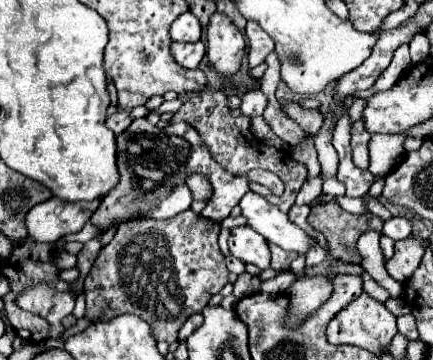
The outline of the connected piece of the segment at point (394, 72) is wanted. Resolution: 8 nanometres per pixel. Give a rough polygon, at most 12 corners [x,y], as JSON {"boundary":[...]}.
{"boundary":[[399,46],[389,68],[369,90],[353,92],[353,98],[367,98],[373,92],[391,88],[411,66],[409,46]]}

